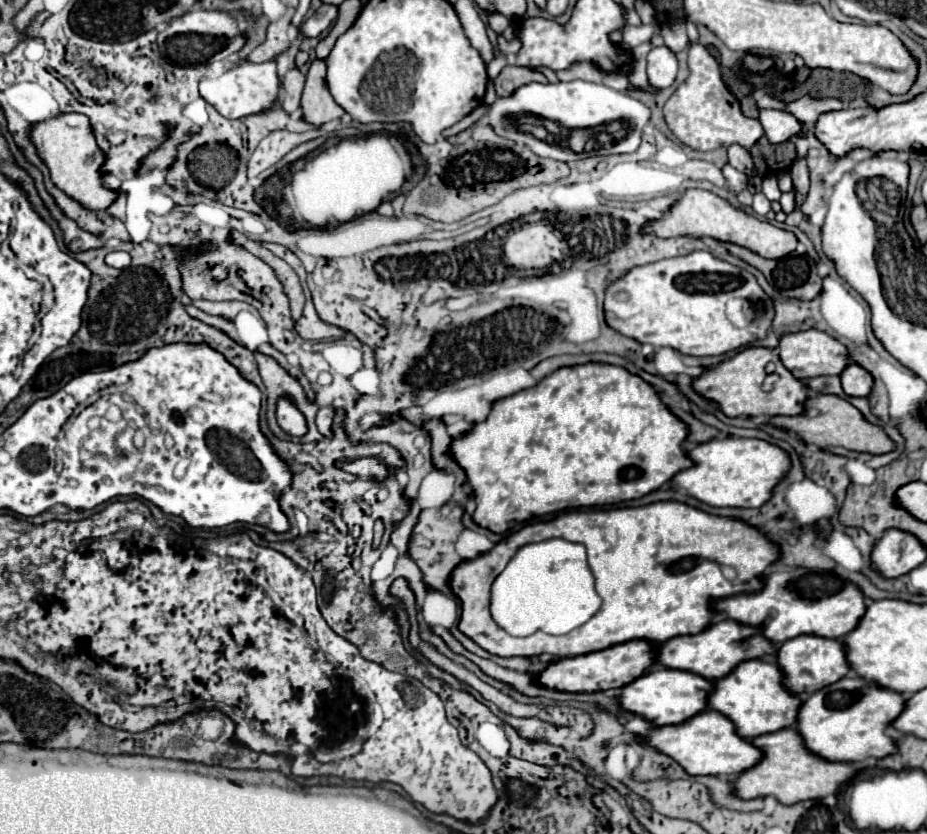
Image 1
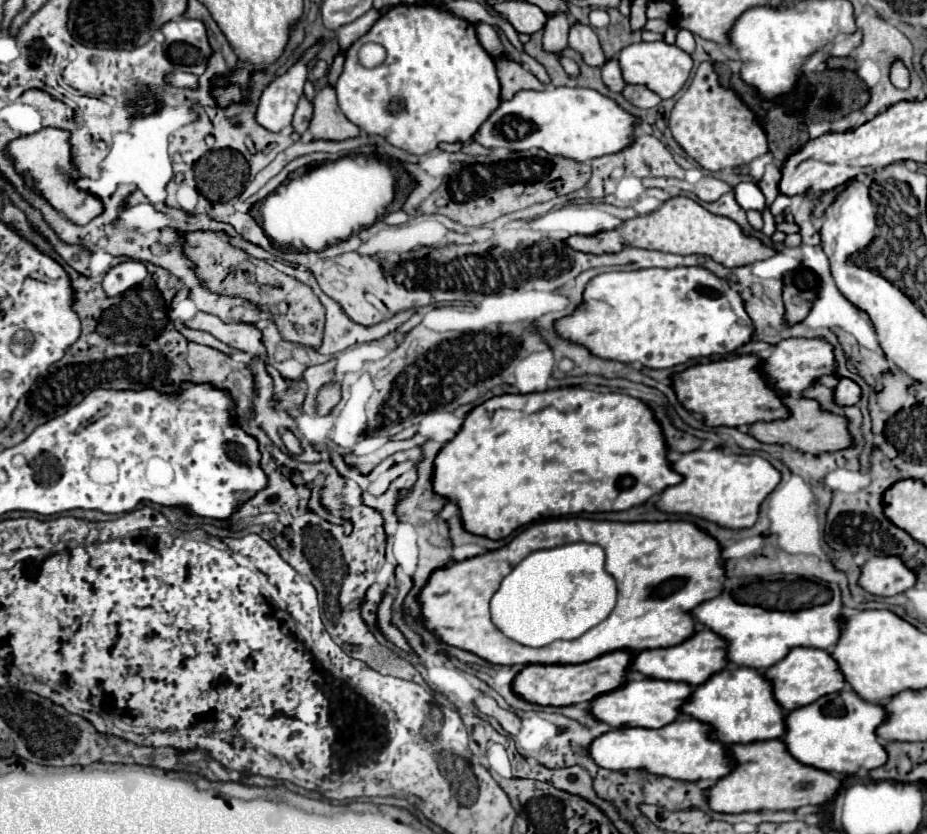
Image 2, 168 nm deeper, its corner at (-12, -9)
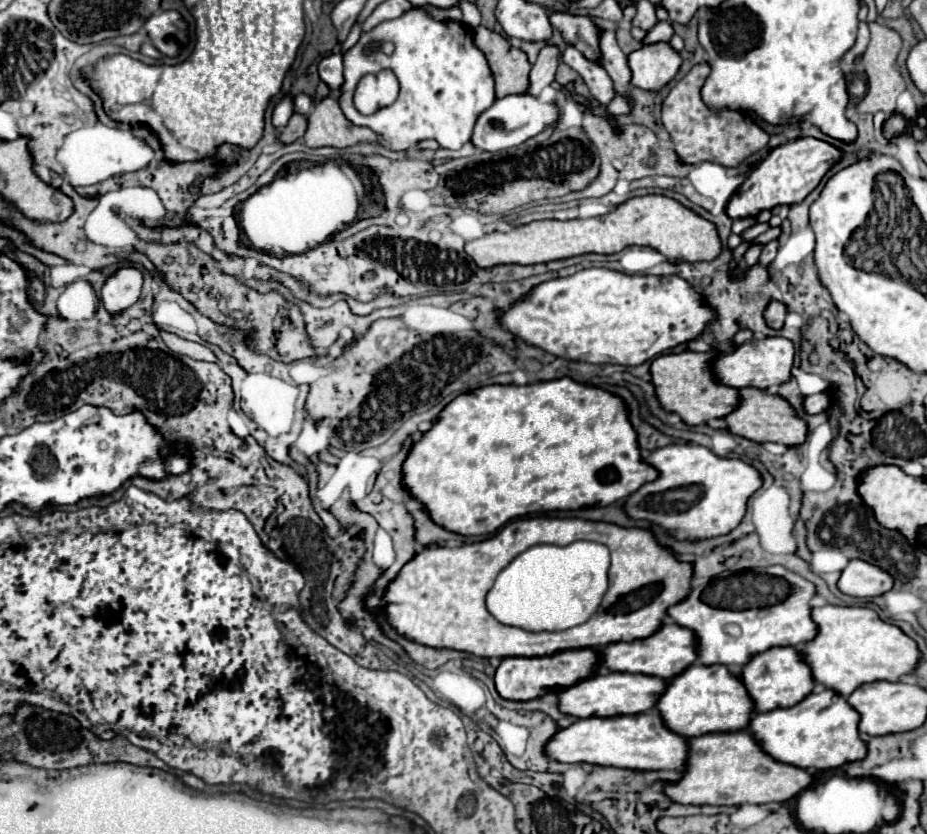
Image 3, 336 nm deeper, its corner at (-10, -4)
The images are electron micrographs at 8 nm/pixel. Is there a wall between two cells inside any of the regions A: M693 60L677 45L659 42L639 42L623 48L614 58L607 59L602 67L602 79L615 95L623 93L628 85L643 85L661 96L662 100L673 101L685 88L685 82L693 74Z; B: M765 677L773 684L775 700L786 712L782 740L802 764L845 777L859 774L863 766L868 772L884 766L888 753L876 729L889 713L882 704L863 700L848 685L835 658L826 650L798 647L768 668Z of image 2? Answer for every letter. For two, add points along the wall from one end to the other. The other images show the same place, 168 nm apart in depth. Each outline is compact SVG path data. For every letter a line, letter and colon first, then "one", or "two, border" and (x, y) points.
A: two, border (617, 56), (622, 77), (628, 84)
B: two, border (847, 684), (840, 690), (823, 695), (806, 705), (792, 709), (787, 714)

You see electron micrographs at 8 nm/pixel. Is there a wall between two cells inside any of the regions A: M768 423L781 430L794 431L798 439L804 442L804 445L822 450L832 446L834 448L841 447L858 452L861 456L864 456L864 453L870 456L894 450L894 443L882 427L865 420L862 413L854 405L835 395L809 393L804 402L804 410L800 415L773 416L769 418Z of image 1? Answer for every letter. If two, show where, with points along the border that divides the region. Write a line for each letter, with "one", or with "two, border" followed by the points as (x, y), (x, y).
A: one

